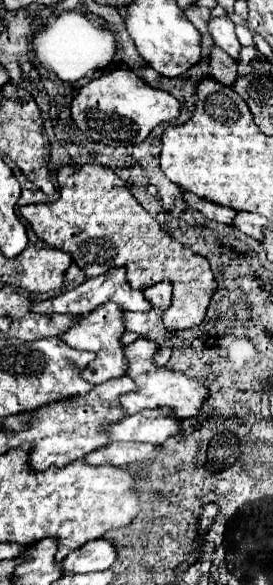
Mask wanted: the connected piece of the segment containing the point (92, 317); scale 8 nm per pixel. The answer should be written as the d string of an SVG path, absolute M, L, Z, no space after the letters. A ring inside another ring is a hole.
M106 303L106 305L100 305L96 311L88 313L88 315L82 315L78 317L80 323L72 325L62 337L64 343L68 343L70 347L74 349L84 349L84 351L92 351L96 353L96 361L92 361L84 371L82 371L82 377L86 381L90 381L92 385L98 385L98 383L104 383L108 379L116 379L116 377L122 377L126 375L126 369L128 369L128 361L124 357L124 345L122 345L122 335L124 335L124 311L120 305L114 305L114 303Z

